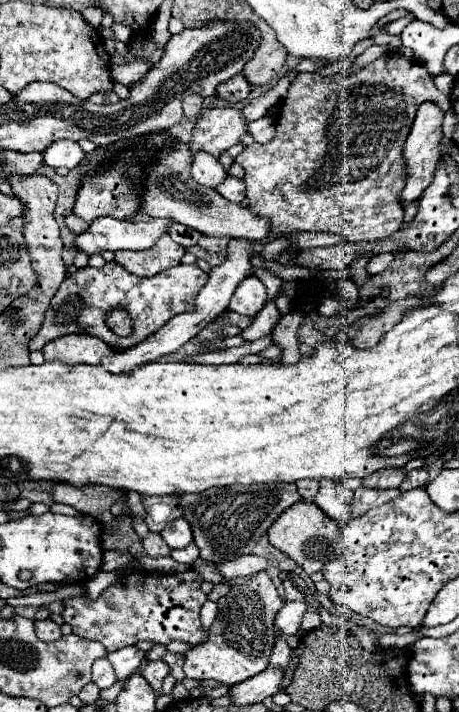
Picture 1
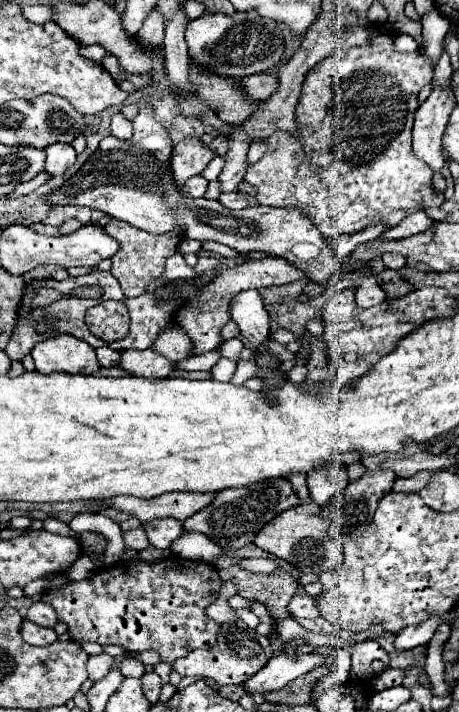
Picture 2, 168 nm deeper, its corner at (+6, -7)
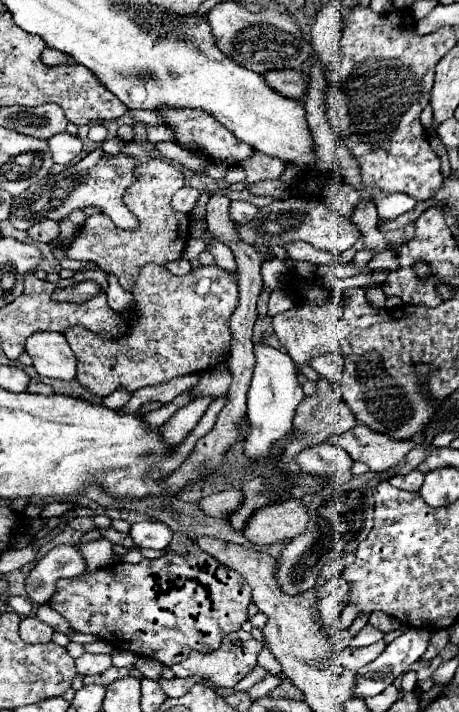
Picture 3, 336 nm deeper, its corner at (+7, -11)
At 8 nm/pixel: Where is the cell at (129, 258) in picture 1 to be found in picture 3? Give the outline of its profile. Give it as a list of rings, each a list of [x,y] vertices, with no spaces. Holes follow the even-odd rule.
[[[154,158],[140,164],[136,168],[136,176],[136,184],[124,194],[124,204],[128,204],[128,208],[138,216],[140,228],[136,232],[124,232],[116,228],[108,216],[94,214],[86,220],[82,234],[74,244],[68,246],[68,258],[96,262],[106,274],[114,274],[124,290],[132,290],[142,266],[164,266],[170,260],[178,260],[190,236],[190,214],[178,212],[170,204],[174,192],[186,184],[184,172],[178,166],[168,164],[164,158]]]

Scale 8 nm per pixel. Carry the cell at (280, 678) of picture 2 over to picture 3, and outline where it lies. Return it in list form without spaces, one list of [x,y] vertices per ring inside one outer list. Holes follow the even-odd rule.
[[[378,640],[366,648],[346,648],[344,652],[336,654],[336,660],[342,664],[342,668],[356,672],[368,662],[372,662],[374,658],[378,658],[384,652],[384,648],[386,648],[386,642]]]

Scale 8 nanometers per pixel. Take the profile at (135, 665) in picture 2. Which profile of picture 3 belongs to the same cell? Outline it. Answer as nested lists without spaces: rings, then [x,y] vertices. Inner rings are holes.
[[[84,654],[76,660],[76,666],[82,676],[84,674],[104,674],[112,666],[112,662],[108,654]]]

